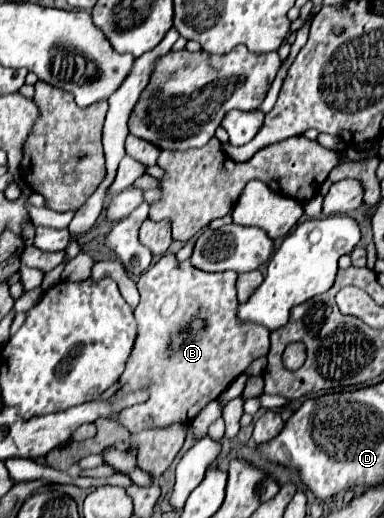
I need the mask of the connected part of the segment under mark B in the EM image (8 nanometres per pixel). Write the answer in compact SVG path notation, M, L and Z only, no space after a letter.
M174 254L162 256L138 278L140 304L134 310L134 316L138 320L138 338L126 370L120 378L124 386L122 390L118 390L118 394L126 394L132 388L148 388L150 400L126 408L116 416L116 420L120 420L120 424L126 426L132 434L138 434L146 428L170 426L174 422L190 424L208 402L216 400L250 366L250 362L268 354L270 330L260 324L240 324L240 318L236 316L236 280L236 272L208 274L192 268L190 262L176 262Z

